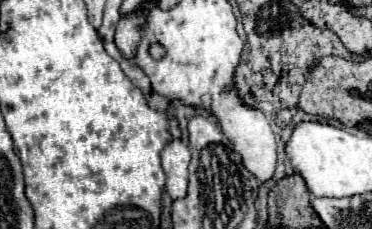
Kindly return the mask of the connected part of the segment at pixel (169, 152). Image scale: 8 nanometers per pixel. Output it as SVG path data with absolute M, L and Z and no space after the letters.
M172 140L162 150L162 168L168 176L166 192L172 198L184 198L188 188L188 164L190 164L190 148L182 140Z

